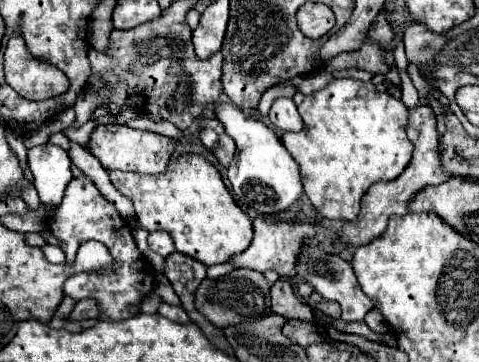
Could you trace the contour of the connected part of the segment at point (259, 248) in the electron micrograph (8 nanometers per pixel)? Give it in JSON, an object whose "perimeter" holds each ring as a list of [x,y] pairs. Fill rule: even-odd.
{"perimeter":[[[258,216],[252,221],[253,239],[250,247],[246,251],[242,251],[240,255],[234,255],[230,261],[236,267],[244,267],[244,269],[254,269],[254,271],[276,271],[280,277],[286,277],[294,271],[294,261],[296,255],[304,243],[306,237],[314,235],[314,227],[308,223],[294,223],[287,221],[277,221],[276,223],[267,223],[263,216]]]}

